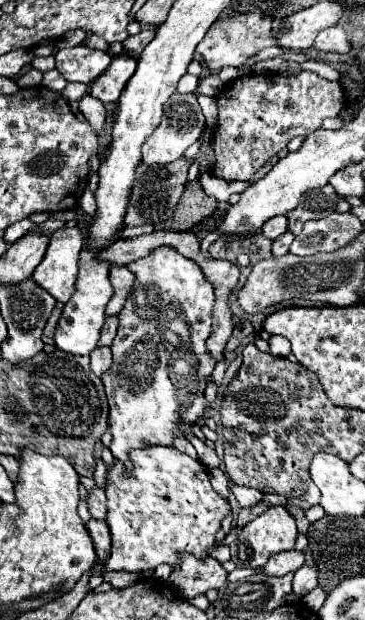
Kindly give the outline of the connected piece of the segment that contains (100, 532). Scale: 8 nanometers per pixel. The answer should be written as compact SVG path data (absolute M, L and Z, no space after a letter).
M90 520L86 524L88 532L90 532L90 538L94 542L94 550L96 550L96 556L98 556L98 562L100 564L106 564L106 560L110 558L110 530L108 530L108 524L102 522L102 520Z

